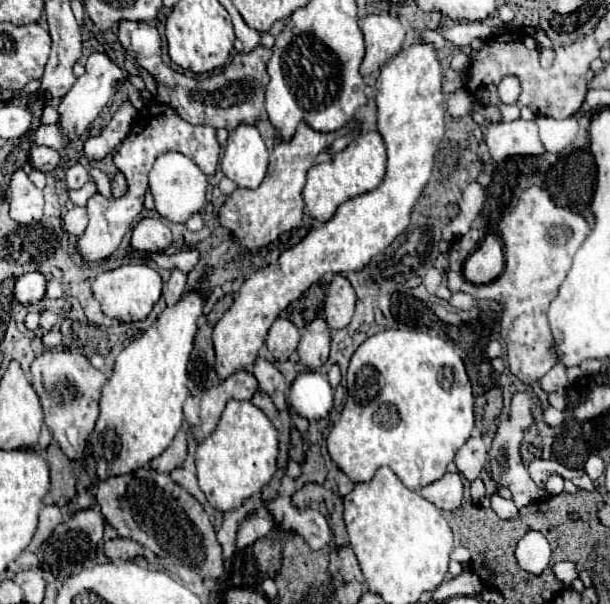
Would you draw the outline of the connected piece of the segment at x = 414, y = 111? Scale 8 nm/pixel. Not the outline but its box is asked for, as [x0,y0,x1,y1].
[213,42,445,380]

